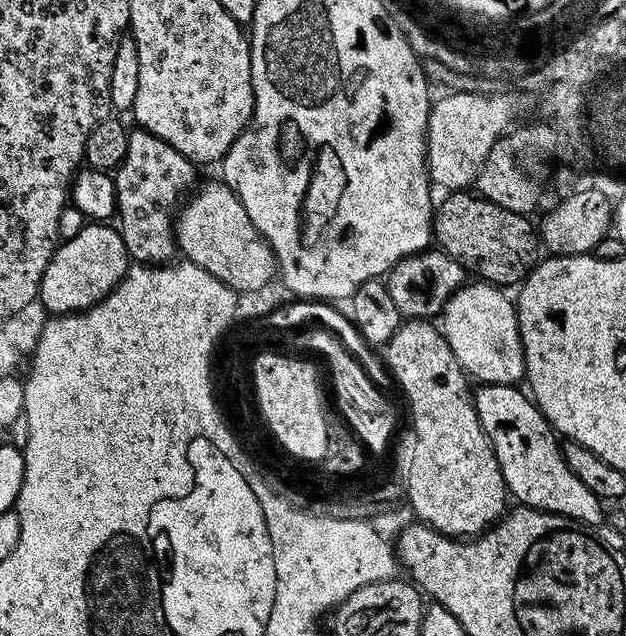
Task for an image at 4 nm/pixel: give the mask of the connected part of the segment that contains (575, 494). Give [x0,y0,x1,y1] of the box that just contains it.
[473,384,604,525]

